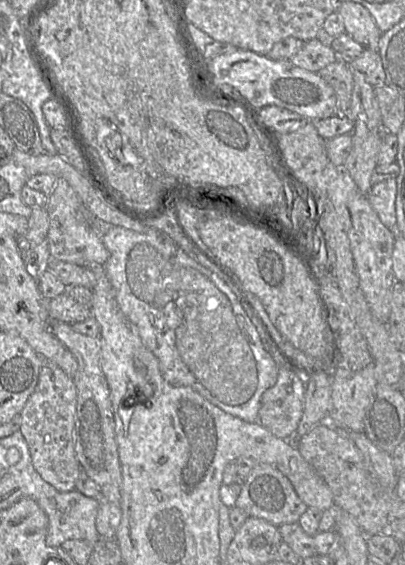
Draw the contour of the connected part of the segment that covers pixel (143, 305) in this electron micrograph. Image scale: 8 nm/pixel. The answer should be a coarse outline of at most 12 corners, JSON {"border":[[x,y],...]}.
{"border":[[156,229],[102,241],[163,378],[243,421],[278,366],[233,291]]}

